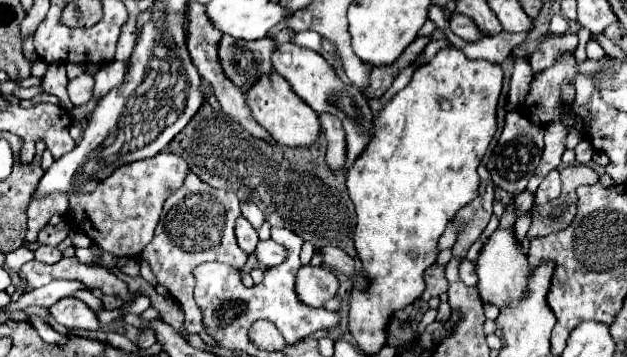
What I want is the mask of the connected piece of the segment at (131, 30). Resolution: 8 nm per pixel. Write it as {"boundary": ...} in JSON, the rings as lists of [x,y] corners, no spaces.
{"boundary":[[[130,17],[126,21],[126,25],[122,27],[122,35],[118,41],[118,49],[116,49],[116,61],[126,61],[132,51],[136,47],[136,17]]]}

